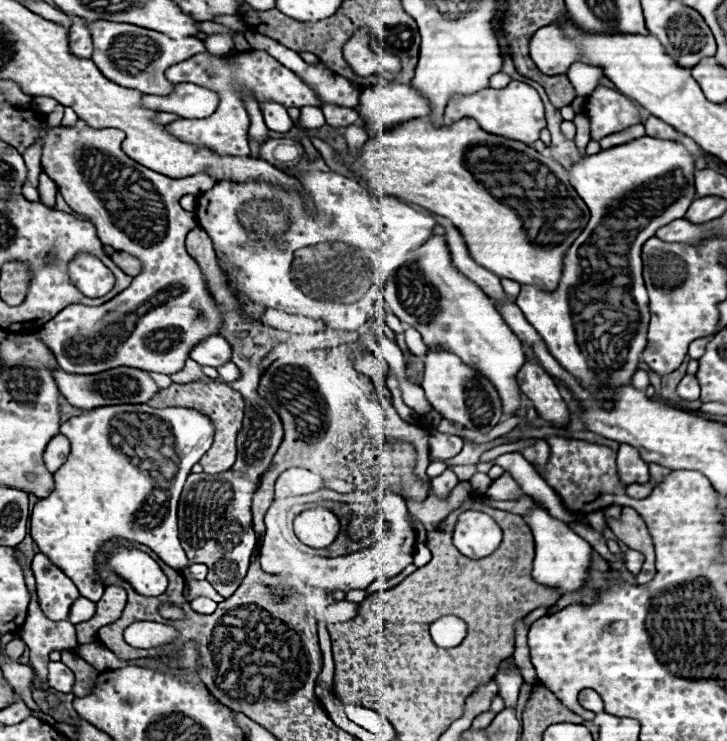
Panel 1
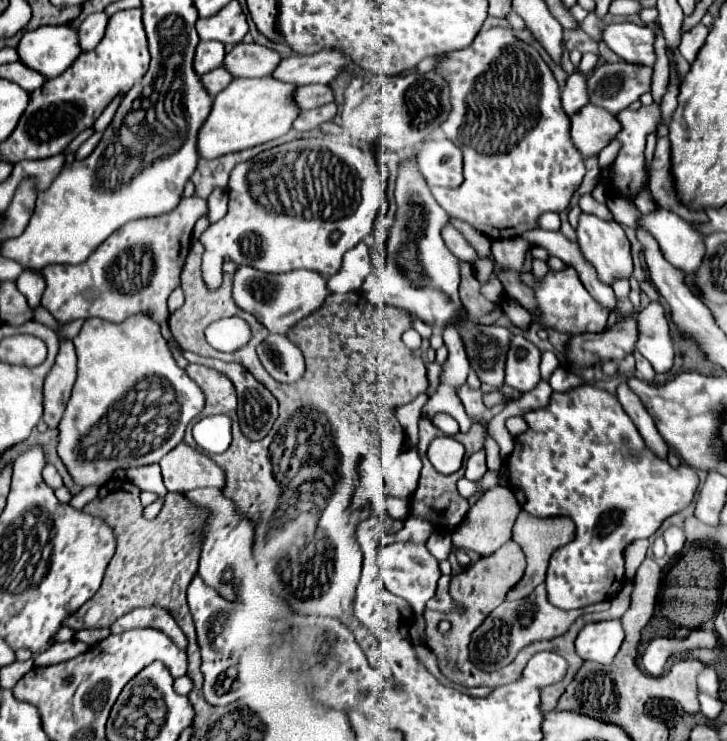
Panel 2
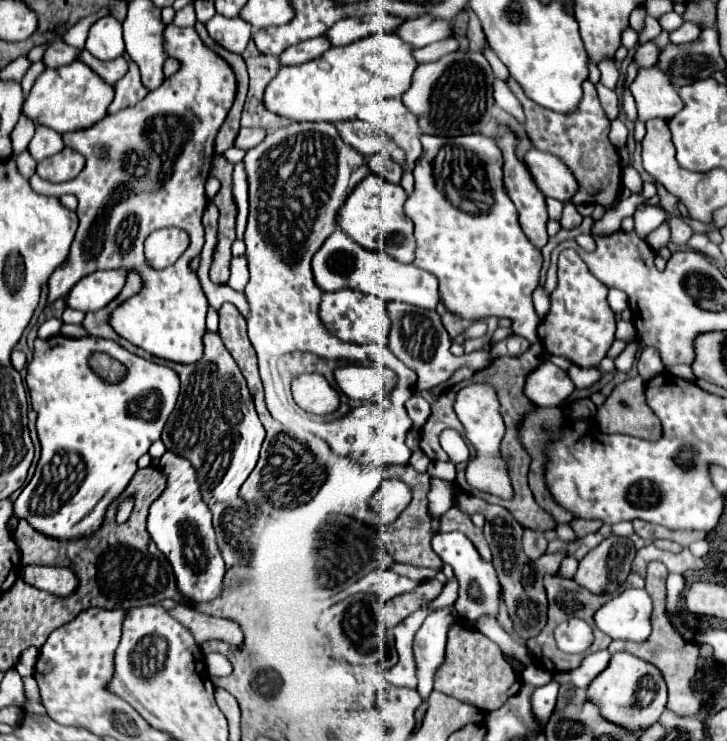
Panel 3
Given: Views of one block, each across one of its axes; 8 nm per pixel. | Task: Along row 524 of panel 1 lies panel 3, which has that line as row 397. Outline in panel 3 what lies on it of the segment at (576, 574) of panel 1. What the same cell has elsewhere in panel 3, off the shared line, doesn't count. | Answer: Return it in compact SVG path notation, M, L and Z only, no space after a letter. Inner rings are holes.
M544 360L526 378L524 392L536 406L556 408L574 392L574 382L564 370L554 366L550 360Z

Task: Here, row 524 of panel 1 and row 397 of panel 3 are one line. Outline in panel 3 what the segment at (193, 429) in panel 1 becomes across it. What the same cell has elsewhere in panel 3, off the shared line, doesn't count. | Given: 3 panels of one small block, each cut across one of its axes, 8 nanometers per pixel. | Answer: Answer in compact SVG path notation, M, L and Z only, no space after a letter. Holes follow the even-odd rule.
M52 336L48 340L36 338L34 342L34 358L28 364L26 376L28 392L32 398L32 408L38 414L36 428L42 444L42 456L38 460L36 472L30 484L20 492L14 502L14 514L24 518L36 532L50 536L54 540L76 540L88 538L102 528L106 508L96 508L96 504L108 494L114 492L114 500L124 492L128 480L136 474L138 458L148 452L150 444L156 442L162 434L162 428L174 410L180 380L174 370L168 366L138 358L124 350L120 344L96 336L86 338L68 338L68 336ZM92 352L106 352L122 364L126 364L126 378L110 386L102 378L98 378L88 368L88 356Z

